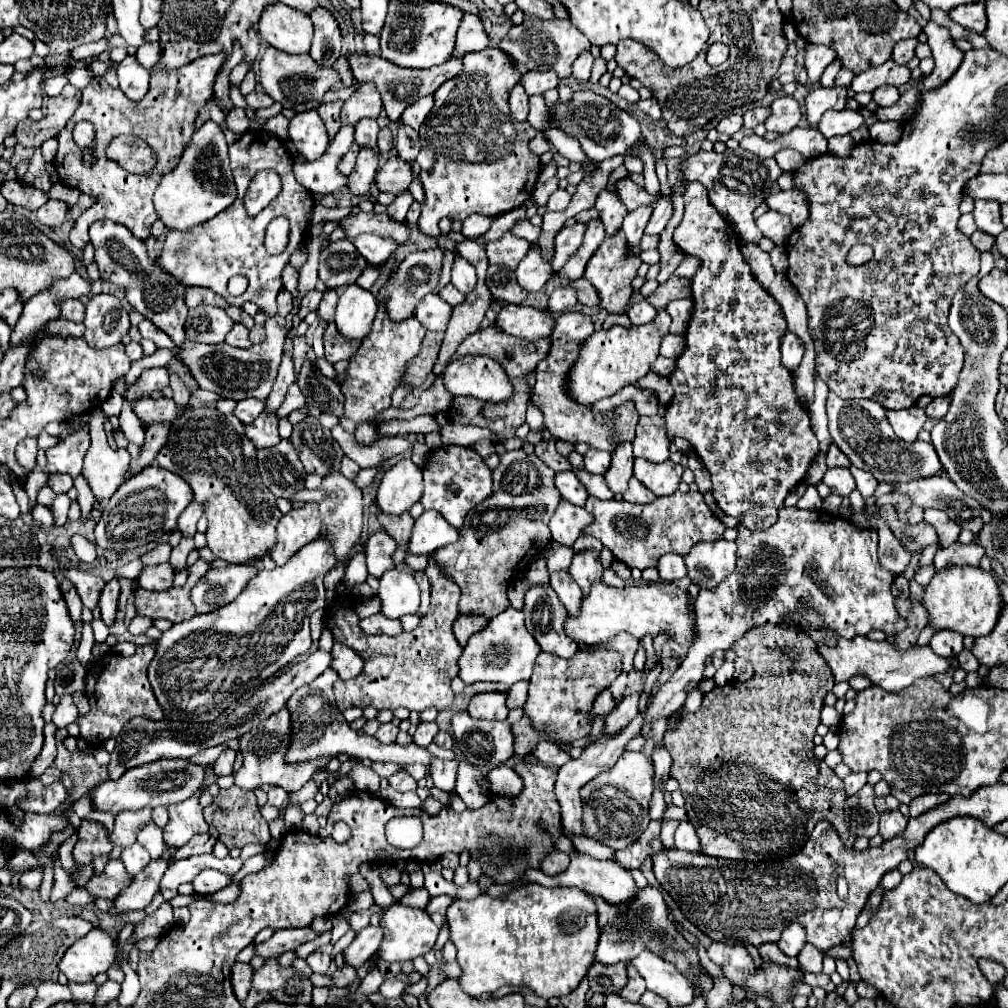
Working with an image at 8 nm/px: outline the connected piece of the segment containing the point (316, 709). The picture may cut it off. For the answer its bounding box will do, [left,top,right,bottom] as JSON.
[286,669,434,765]

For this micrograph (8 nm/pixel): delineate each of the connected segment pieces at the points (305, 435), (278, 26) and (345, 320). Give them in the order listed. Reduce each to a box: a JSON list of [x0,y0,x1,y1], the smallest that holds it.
[[290,417,344,477],[258,1,314,55],[334,285,376,341]]

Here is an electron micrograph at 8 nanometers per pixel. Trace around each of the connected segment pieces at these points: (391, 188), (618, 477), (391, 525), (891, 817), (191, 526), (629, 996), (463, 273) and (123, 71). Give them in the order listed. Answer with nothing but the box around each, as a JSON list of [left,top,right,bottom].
[[376,159,412,195],[604,443,634,495],[378,511,414,567],[880,811,906,841],[178,501,204,537],[620,963,646,1003],[452,259,478,293],[118,55,150,101]]

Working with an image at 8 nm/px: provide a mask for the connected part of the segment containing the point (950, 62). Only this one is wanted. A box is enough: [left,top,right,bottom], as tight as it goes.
[922,21,964,91]

